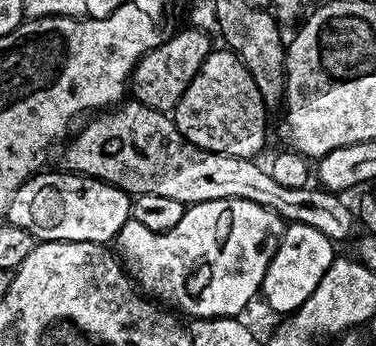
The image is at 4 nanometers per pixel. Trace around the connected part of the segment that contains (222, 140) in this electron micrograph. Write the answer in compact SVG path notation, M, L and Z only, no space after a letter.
M228 49L220 50L210 50L207 61L195 73L195 81L187 85L187 93L183 93L171 118L181 136L199 149L253 159L265 147L267 110L244 61Z

